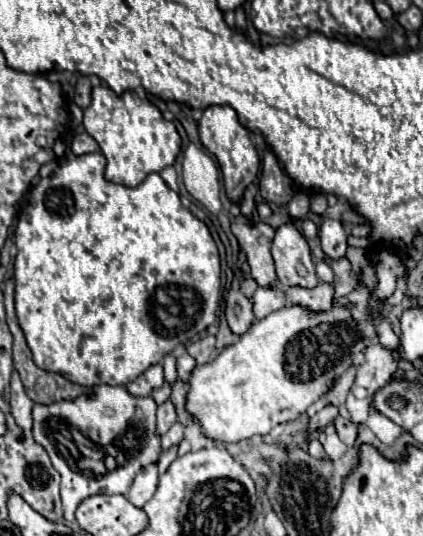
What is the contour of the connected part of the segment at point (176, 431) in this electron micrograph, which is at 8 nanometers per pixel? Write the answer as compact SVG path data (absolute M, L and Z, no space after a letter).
M176 422L176 424L172 424L172 428L162 436L162 448L168 450L170 446L178 444L180 440L182 440L182 424Z

